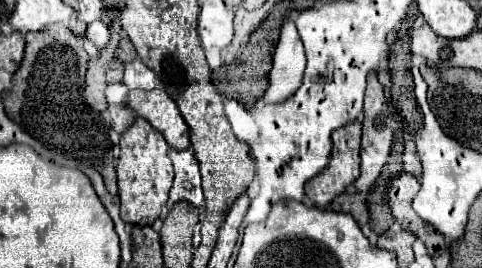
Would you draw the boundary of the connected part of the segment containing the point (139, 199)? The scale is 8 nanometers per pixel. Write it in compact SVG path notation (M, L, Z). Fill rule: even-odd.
M136 118L136 122L122 134L116 174L118 174L120 216L124 218L124 222L136 226L152 226L154 220L162 216L162 208L166 206L174 178L168 150L170 148L164 136L158 130L154 130L148 122L144 122L144 118Z

